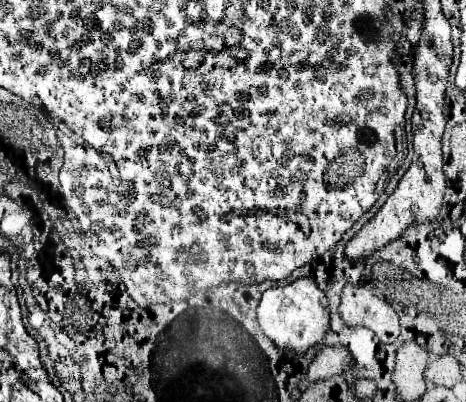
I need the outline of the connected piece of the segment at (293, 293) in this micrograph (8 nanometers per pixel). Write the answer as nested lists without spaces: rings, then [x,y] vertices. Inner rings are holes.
[[[298,278],[284,288],[268,288],[262,294],[258,306],[260,328],[282,354],[292,352],[296,356],[302,356],[312,346],[322,344],[324,334],[328,334],[328,318],[328,300],[312,278]]]

